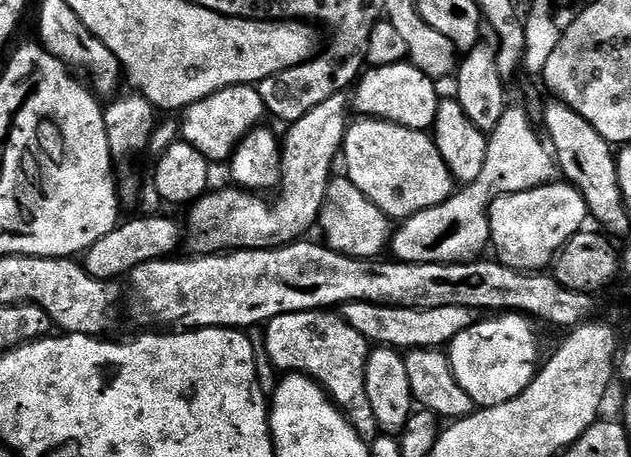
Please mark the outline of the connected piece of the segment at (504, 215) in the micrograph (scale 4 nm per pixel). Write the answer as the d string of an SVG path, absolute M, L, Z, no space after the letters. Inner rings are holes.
M553 181L540 188L504 195L490 202L490 239L497 260L523 273L546 271L555 257L577 233L583 232L590 214L584 195L566 181Z

